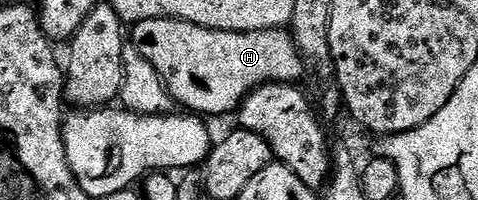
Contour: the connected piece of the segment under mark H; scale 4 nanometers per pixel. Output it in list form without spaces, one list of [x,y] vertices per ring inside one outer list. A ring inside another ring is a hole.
[[[156,17],[138,21],[131,29],[131,45],[155,67],[161,80],[169,88],[170,96],[179,104],[187,105],[194,114],[229,113],[240,110],[246,97],[270,83],[297,83],[307,73],[307,65],[297,48],[292,32],[285,29],[268,29],[250,33],[232,33],[199,27],[195,23],[176,21],[170,17]]]

